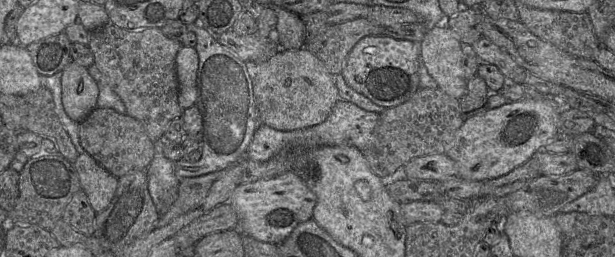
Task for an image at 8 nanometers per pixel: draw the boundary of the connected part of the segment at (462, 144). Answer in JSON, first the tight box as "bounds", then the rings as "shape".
{"bounds":[446,99,560,181],"shape":[[[524,99],[508,102],[464,121],[446,154],[457,166],[459,177],[486,181],[503,176],[527,162],[559,132],[560,113],[548,102]]]}

